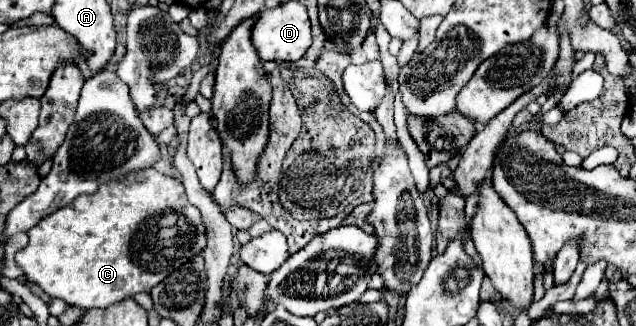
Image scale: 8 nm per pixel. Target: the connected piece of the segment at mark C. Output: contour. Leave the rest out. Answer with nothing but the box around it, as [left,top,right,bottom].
[16,168,206,310]

